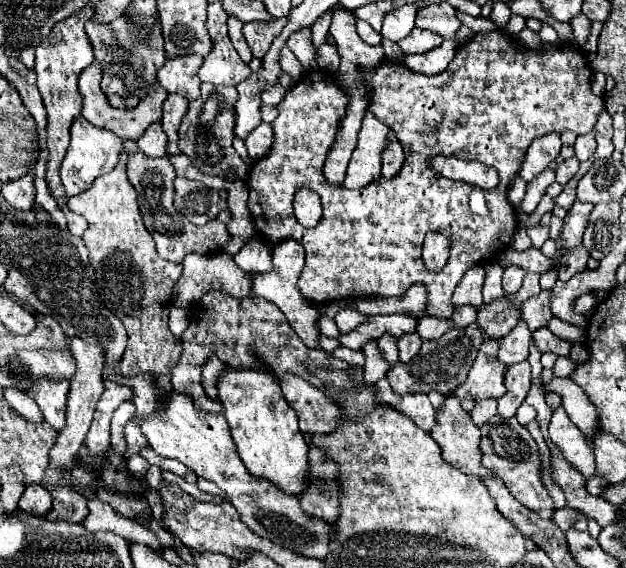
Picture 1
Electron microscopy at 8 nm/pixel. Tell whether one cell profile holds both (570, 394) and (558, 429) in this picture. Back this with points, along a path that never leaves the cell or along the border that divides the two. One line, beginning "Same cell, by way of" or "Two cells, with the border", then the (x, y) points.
Two cells, with the border (561, 406), (565, 408), (565, 412), (567, 412), (569, 418), (581, 429), (581, 432), (583, 432), (583, 434), (587, 438)

